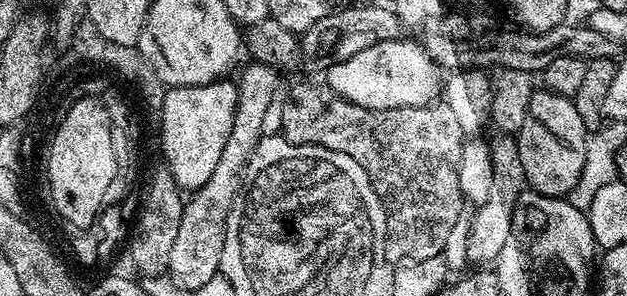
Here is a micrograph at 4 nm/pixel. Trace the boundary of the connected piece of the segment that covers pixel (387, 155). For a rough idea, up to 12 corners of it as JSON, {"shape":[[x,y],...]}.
{"shape":[[294,85],[281,136],[396,187],[391,267],[442,257],[462,217],[452,107],[365,109]]}

